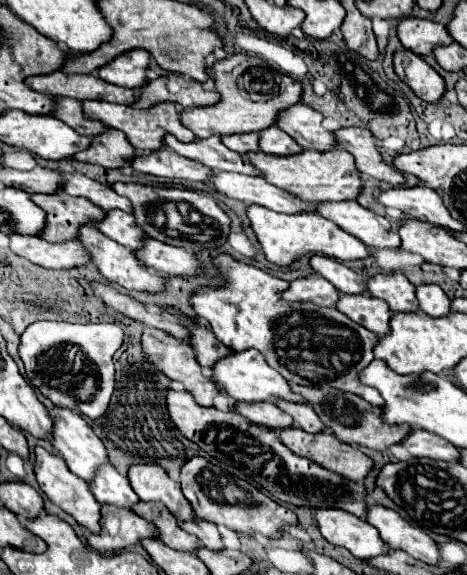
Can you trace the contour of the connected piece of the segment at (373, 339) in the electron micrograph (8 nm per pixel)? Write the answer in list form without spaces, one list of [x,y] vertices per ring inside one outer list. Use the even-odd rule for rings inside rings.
[[[228,254],[218,256],[214,262],[222,272],[224,284],[220,288],[198,290],[192,296],[192,306],[194,306],[198,316],[206,318],[212,324],[214,336],[226,348],[230,348],[234,352],[248,350],[248,348],[260,350],[260,354],[264,354],[266,362],[274,370],[284,374],[284,378],[292,384],[312,386],[312,388],[336,388],[336,390],[342,390],[342,392],[358,394],[360,398],[368,400],[370,404],[384,406],[384,398],[380,396],[380,392],[376,392],[370,386],[364,386],[358,380],[362,366],[368,366],[372,362],[372,348],[380,340],[376,334],[372,334],[364,326],[356,324],[346,314],[338,312],[336,308],[322,308],[322,306],[316,306],[316,304],[310,304],[310,302],[284,302],[282,292],[288,290],[288,282],[284,282],[284,280],[280,280],[280,278],[276,278],[276,276],[272,276],[272,274],[260,270],[260,268],[242,264]]]

